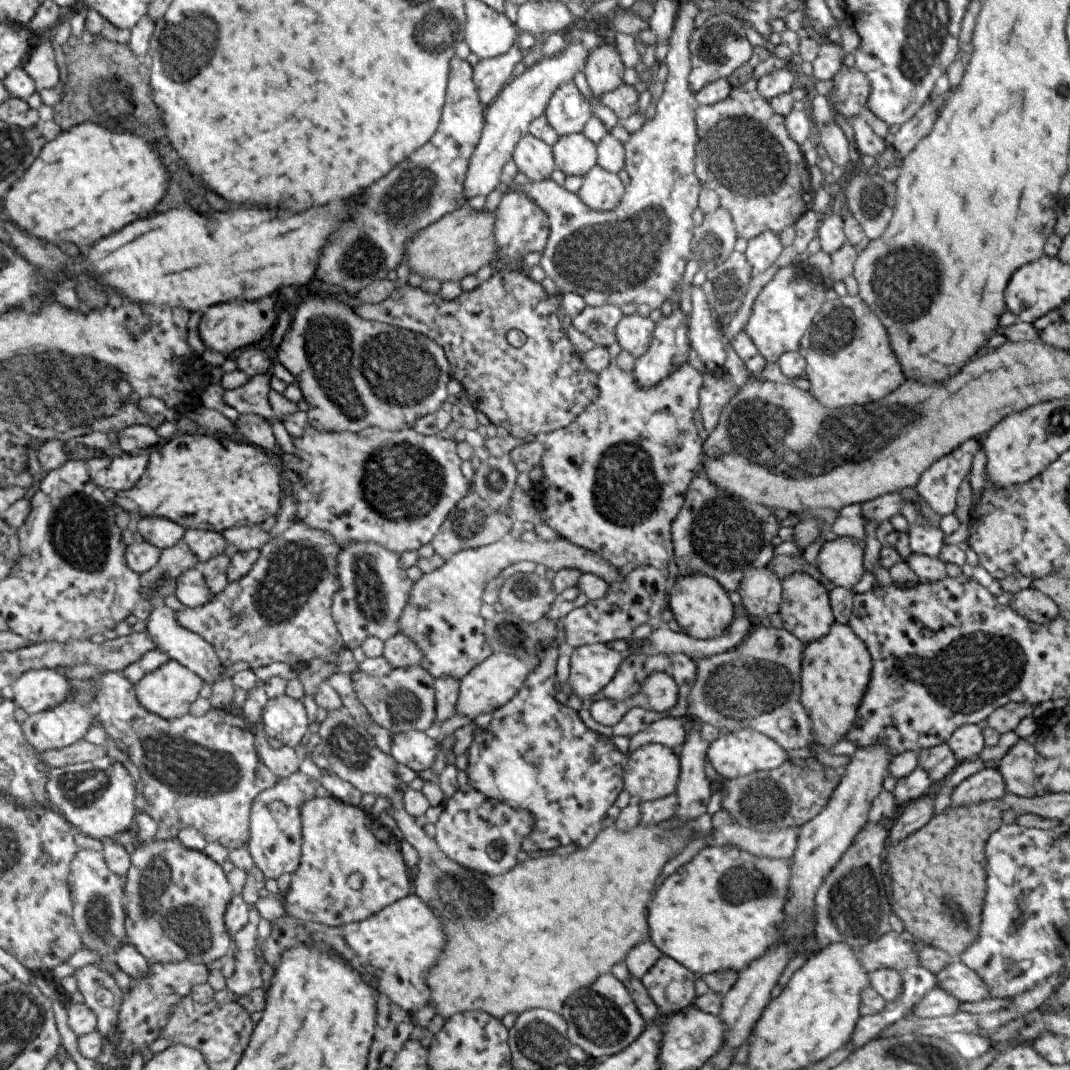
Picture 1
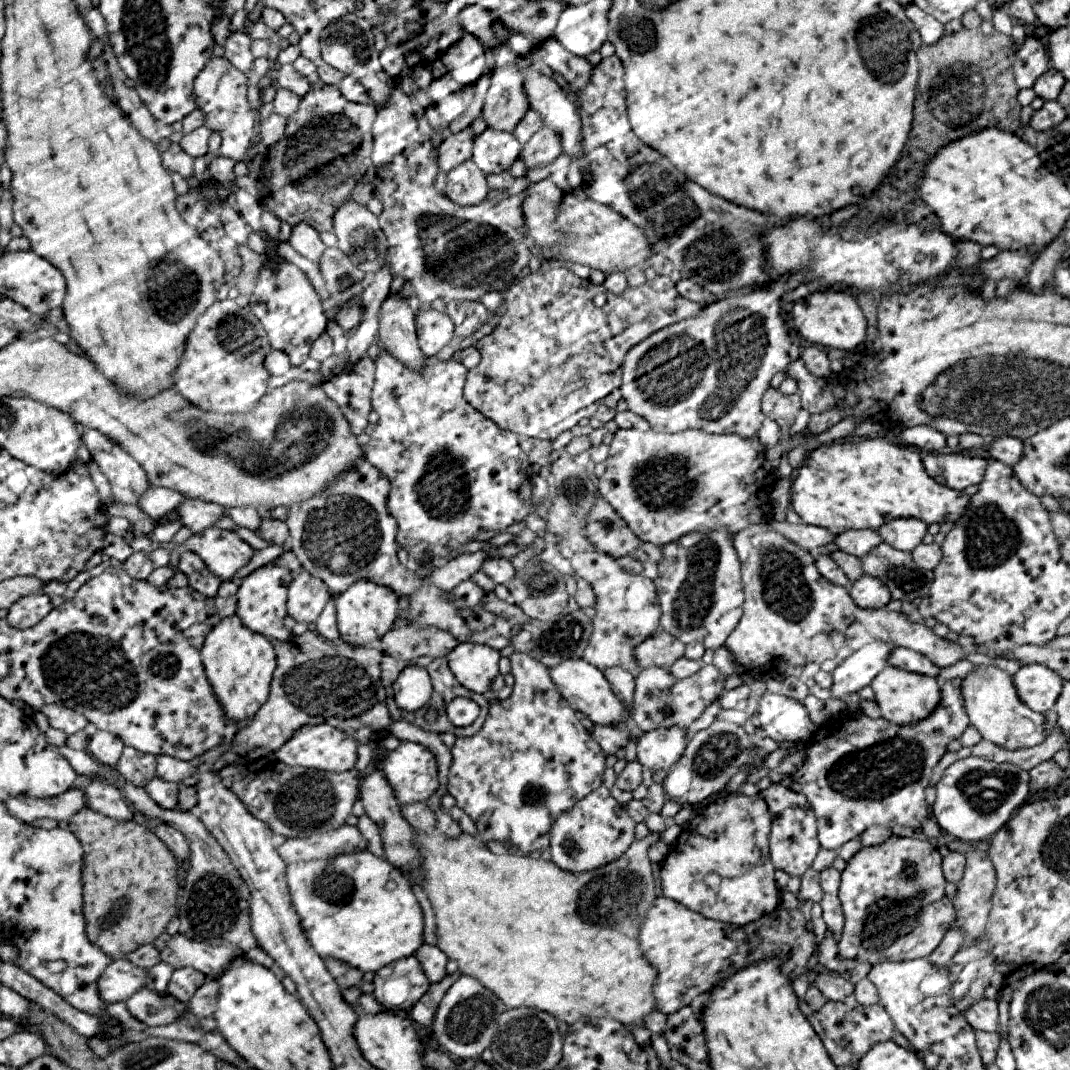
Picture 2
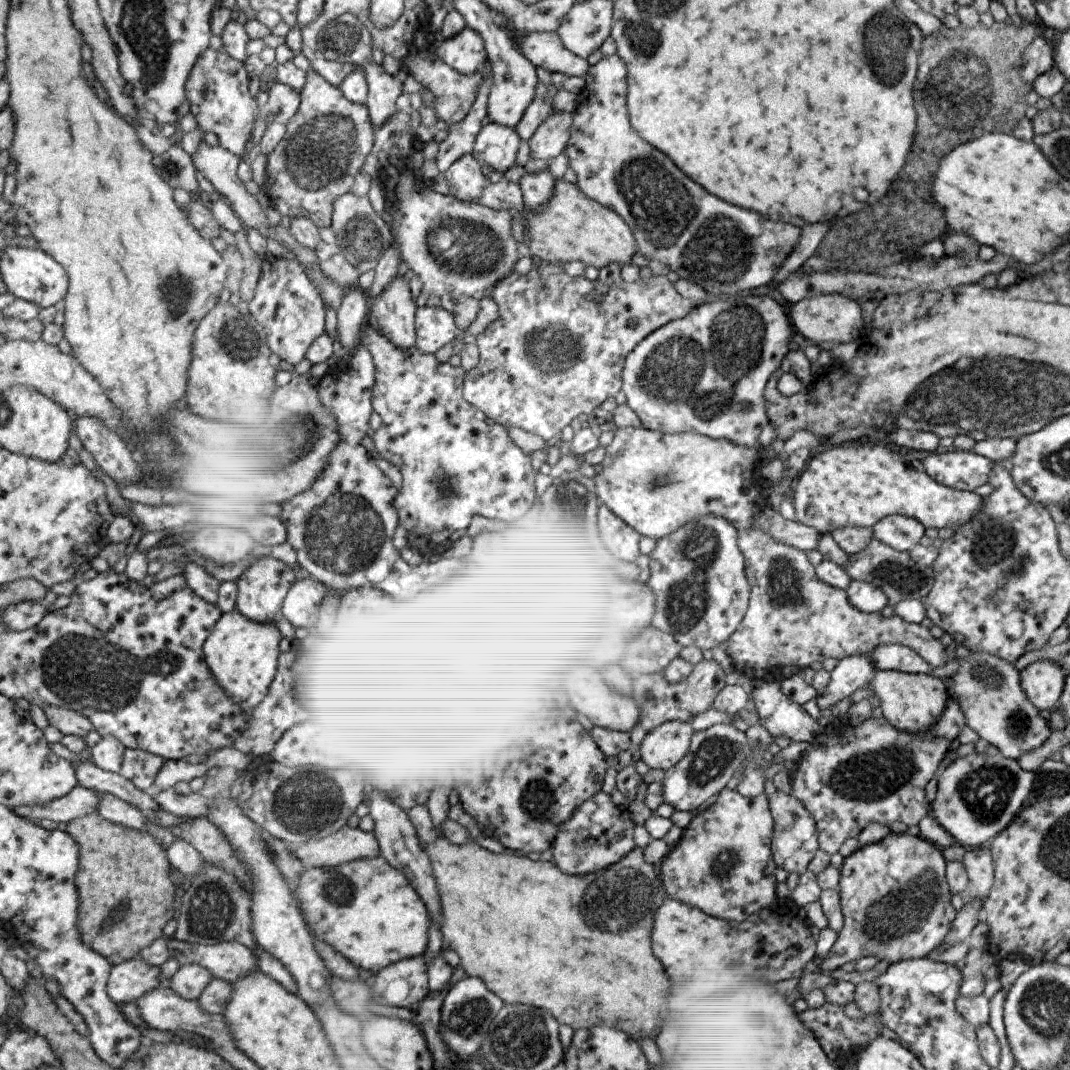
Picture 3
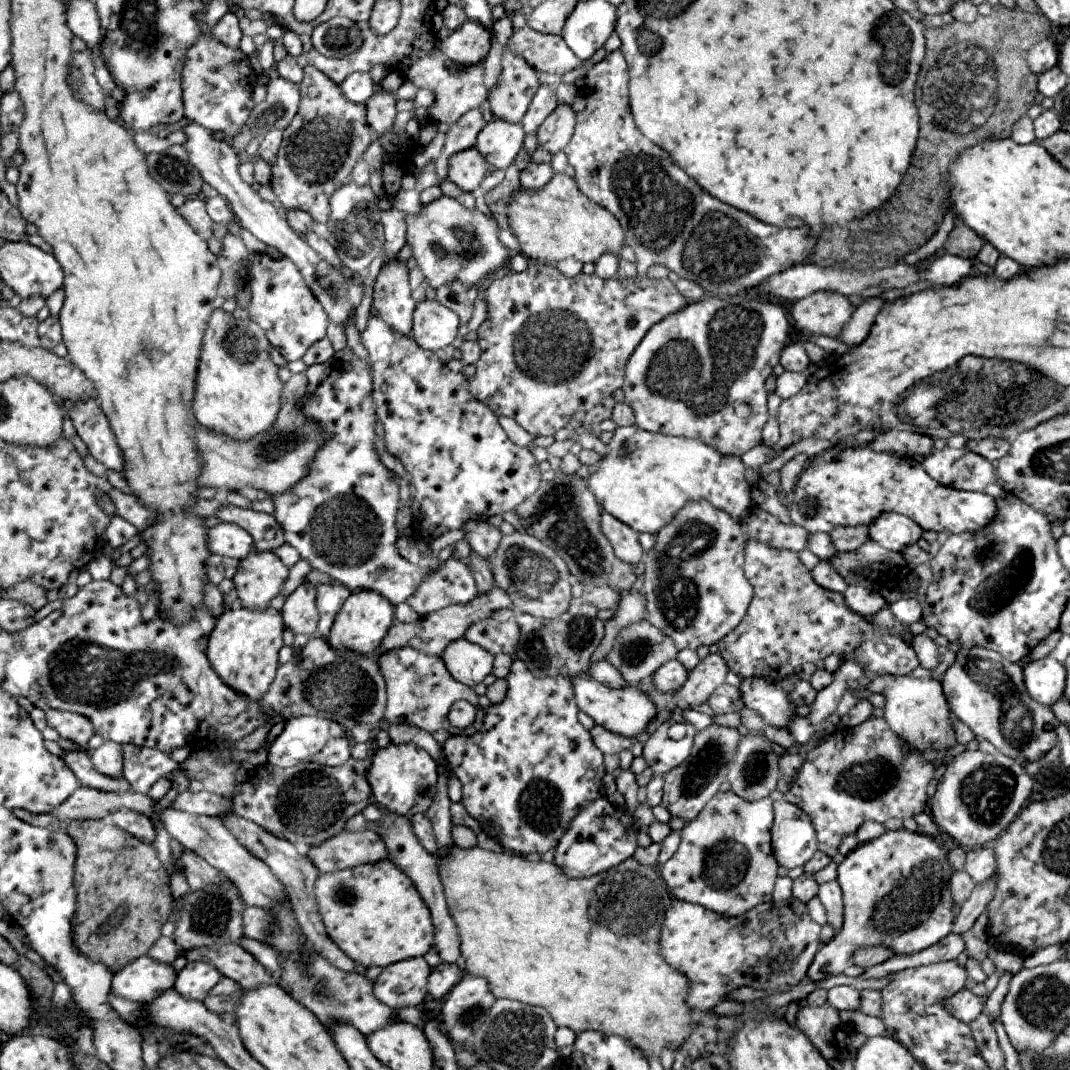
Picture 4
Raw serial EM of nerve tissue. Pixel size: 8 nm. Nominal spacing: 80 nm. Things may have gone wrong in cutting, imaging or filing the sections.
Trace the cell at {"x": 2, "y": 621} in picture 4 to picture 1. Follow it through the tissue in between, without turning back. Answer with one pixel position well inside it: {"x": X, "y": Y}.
{"x": 1029, "y": 604}

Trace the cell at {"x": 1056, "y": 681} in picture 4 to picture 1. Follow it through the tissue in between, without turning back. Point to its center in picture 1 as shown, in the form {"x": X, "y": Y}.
{"x": 33, "y": 691}

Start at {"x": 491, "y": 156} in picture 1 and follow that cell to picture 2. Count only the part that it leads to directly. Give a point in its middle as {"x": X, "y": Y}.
{"x": 550, "y": 103}

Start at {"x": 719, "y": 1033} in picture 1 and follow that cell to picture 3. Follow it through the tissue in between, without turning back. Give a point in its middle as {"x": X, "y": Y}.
{"x": 400, "y": 1046}

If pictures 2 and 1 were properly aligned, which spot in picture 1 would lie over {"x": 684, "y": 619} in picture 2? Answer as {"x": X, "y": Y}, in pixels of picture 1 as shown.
{"x": 385, "y": 619}

